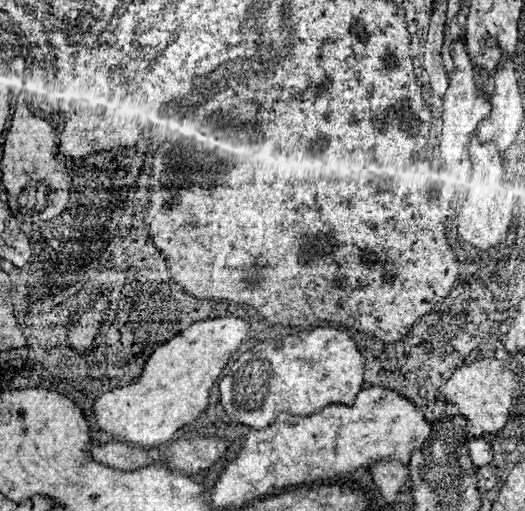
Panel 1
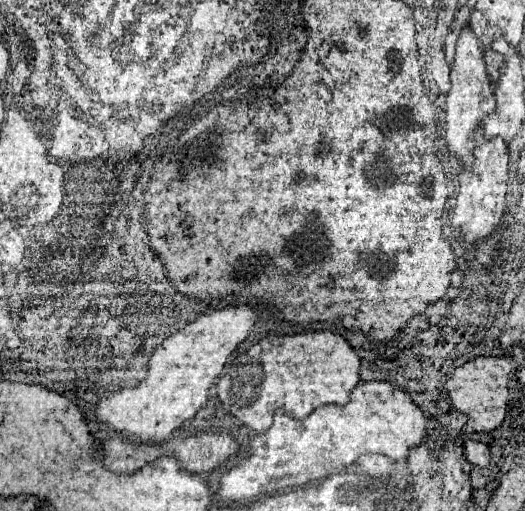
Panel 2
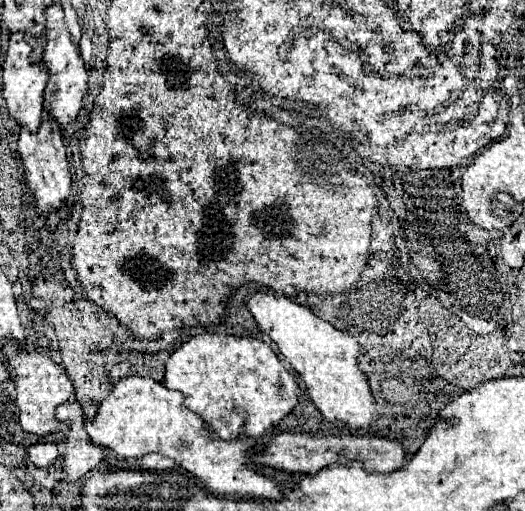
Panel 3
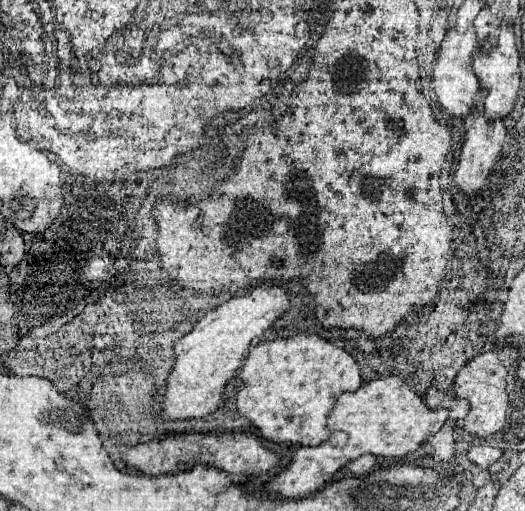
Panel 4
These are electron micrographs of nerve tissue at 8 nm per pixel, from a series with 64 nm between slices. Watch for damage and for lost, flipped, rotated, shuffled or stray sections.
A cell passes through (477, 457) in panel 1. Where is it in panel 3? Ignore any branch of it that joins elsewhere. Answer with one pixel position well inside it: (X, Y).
(43, 454)

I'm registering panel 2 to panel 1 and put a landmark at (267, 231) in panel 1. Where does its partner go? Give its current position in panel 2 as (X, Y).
(261, 230)

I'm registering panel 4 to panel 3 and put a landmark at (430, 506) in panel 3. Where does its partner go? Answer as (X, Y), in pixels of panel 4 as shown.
(94, 506)

